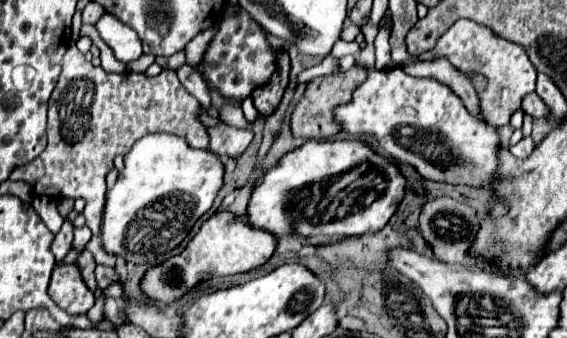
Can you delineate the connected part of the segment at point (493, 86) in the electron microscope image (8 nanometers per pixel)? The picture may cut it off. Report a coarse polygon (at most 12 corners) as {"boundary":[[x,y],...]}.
{"boundary":[[456,21],[420,61],[486,77],[480,113],[510,123],[536,69],[524,47]]}

